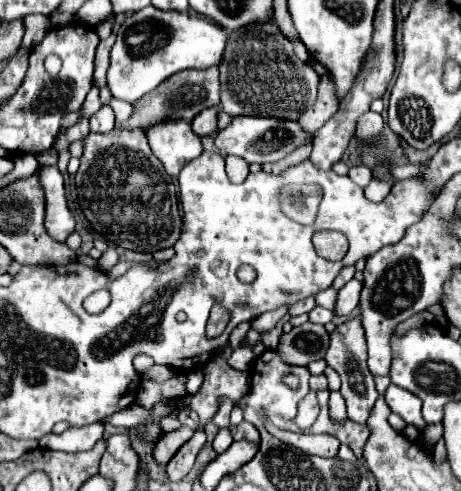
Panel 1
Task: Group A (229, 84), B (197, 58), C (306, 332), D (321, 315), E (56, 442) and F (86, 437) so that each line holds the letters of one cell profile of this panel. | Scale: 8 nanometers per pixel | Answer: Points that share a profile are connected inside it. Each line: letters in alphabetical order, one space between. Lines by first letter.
A
B
C
D
E F

